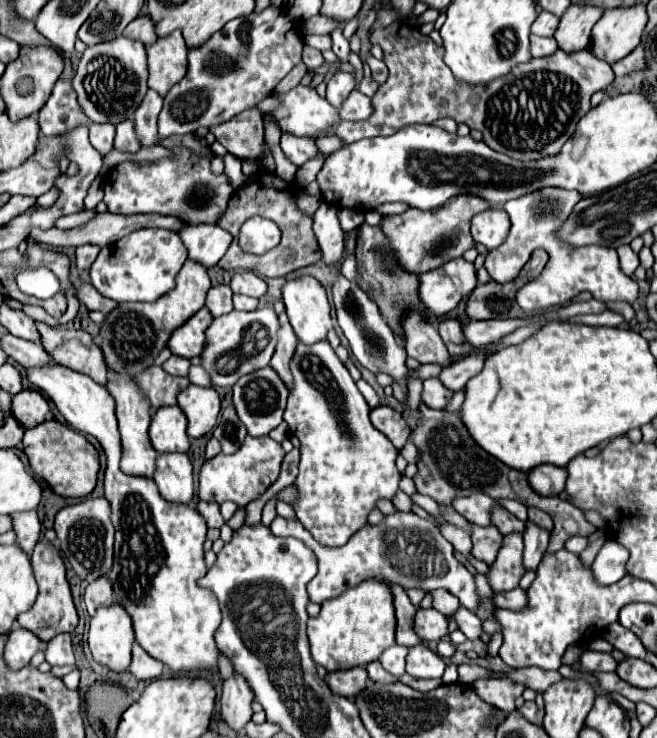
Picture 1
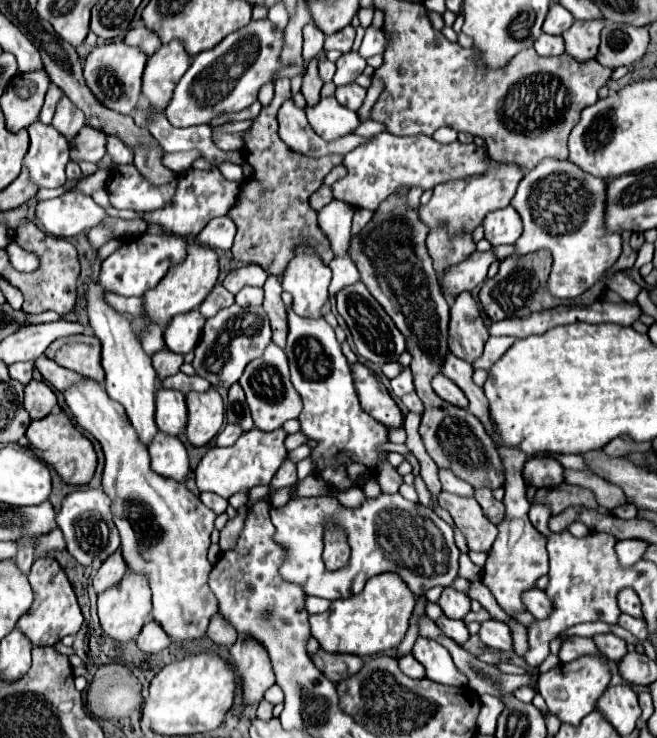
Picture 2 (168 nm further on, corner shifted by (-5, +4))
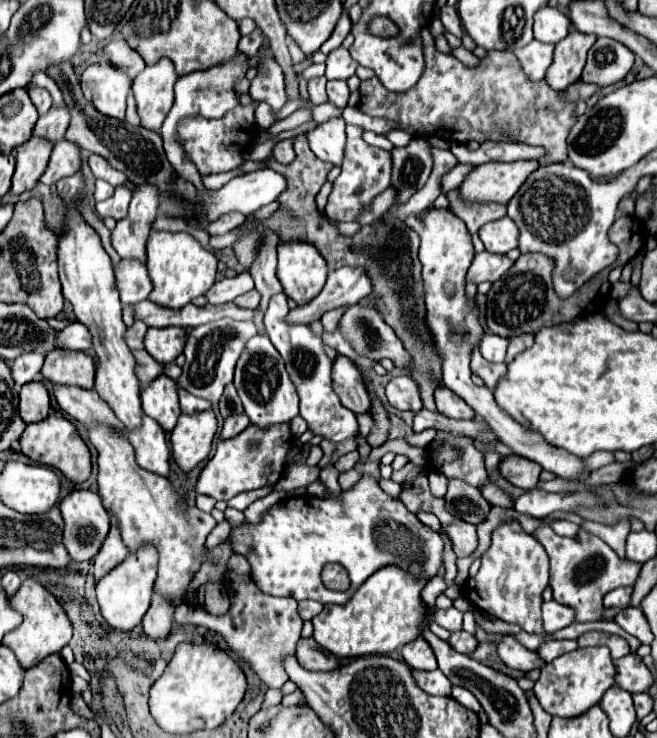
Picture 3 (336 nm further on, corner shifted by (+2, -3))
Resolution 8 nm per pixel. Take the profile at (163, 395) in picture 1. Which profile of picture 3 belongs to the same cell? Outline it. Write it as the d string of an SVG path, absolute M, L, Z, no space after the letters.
M177 387L177 393L179 393L179 401L181 401L181 411L183 413L199 413L199 411L211 409L209 401L199 399L199 397L187 393L183 387Z

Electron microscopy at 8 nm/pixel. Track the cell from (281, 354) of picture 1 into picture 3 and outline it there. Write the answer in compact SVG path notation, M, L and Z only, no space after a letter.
M265 233L261 245L259 245L259 253L255 257L255 263L251 265L249 273L253 275L255 279L255 289L261 293L261 303L259 307L255 309L255 317L253 317L253 323L257 325L259 333L263 335L265 333L265 327L263 327L263 313L269 305L269 299L281 291L281 283L275 275L275 269L277 269L277 253L275 253L275 247L277 247L277 237L275 233Z

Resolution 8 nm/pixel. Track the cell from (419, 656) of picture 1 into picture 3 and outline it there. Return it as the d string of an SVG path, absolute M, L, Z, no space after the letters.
M417 637L411 643L407 643L401 649L401 655L411 669L419 669L419 671L435 671L437 669L435 655L423 637Z

